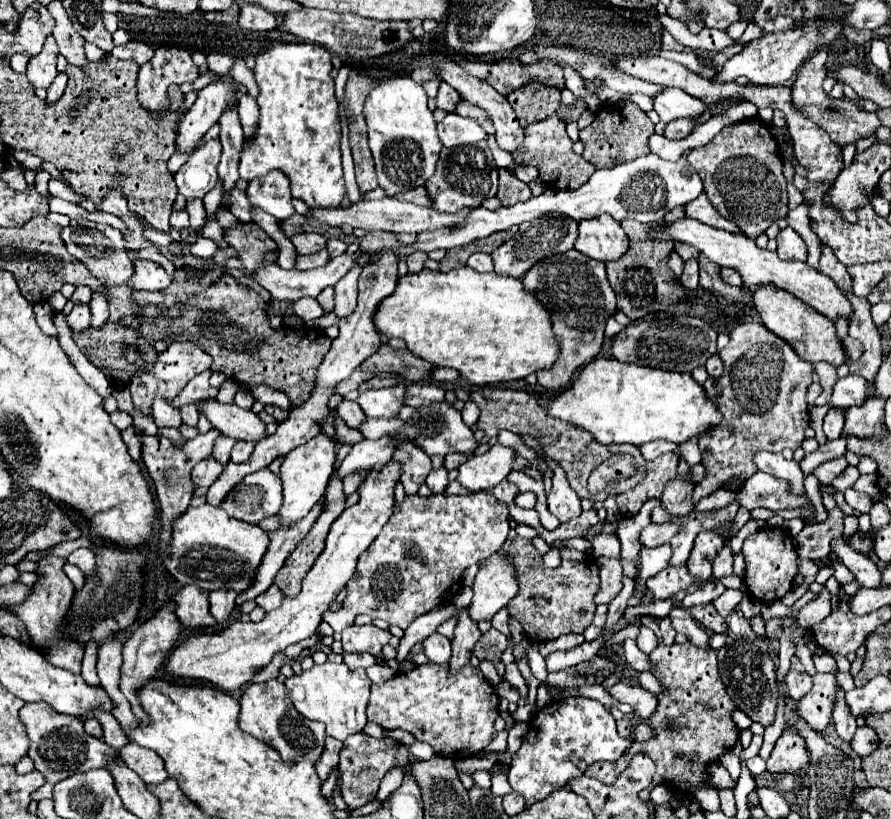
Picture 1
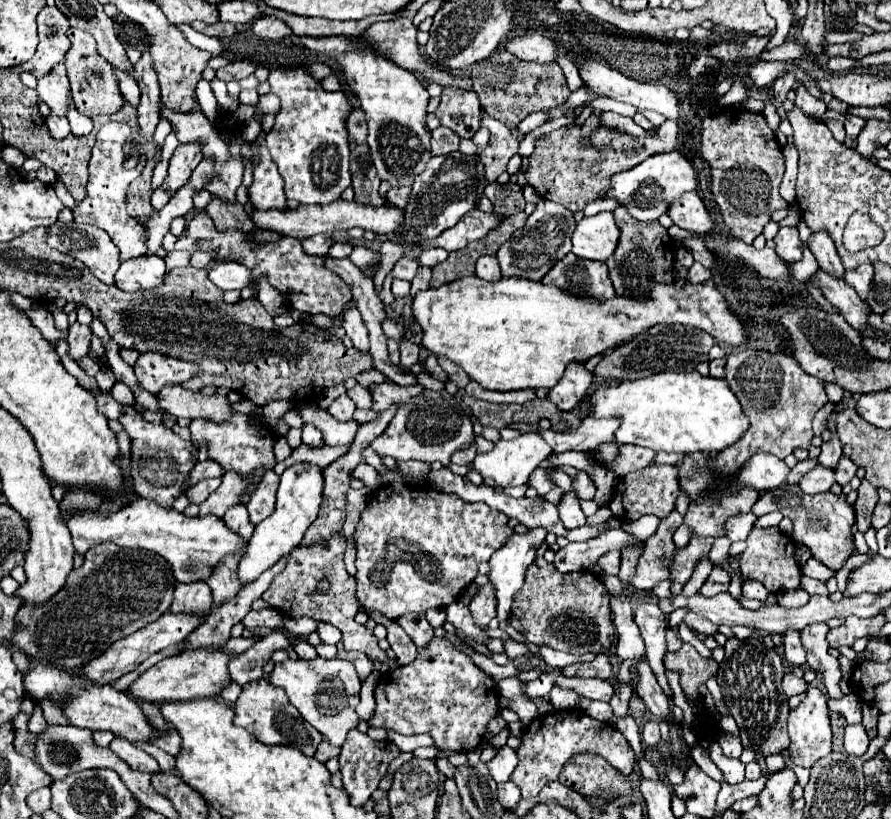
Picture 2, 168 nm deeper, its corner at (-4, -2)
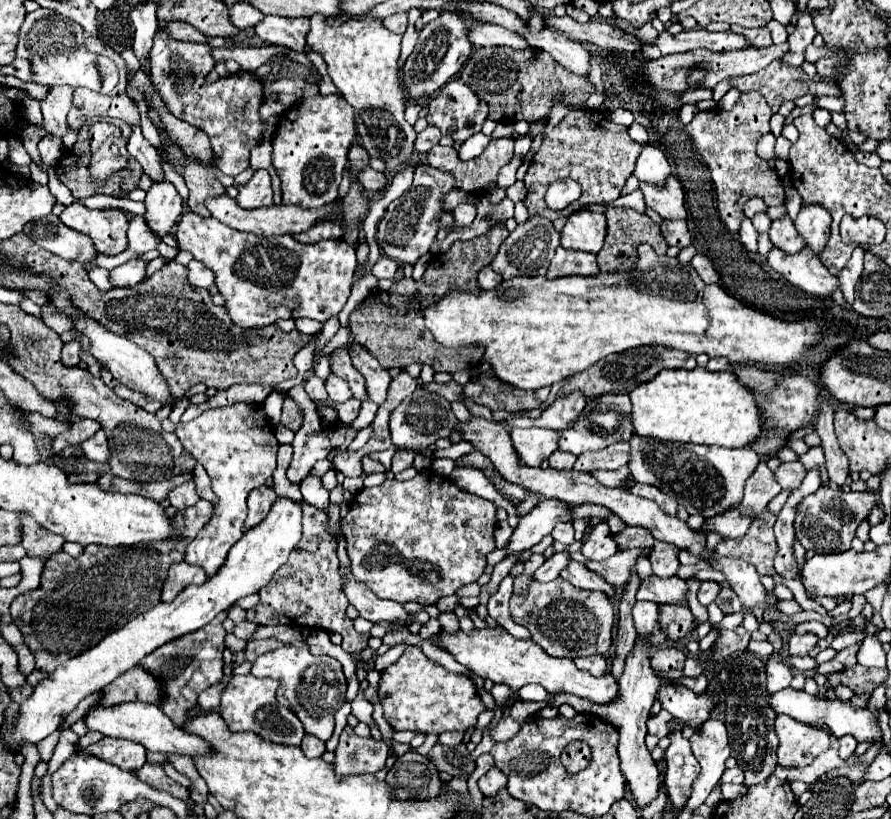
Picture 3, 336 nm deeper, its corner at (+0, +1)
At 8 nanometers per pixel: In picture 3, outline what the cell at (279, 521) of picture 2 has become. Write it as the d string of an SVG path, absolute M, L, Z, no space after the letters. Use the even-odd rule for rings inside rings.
M277 497L273 503L271 511L267 517L255 525L253 529L245 531L245 535L237 541L237 545L229 551L227 561L223 569L205 581L205 585L189 585L183 589L171 603L159 603L155 609L149 609L147 613L141 613L135 617L135 621L129 621L123 629L117 629L111 633L111 637L105 637L95 649L89 649L71 661L65 661L55 669L51 675L47 675L23 701L19 709L19 719L9 725L5 723L3 727L3 741L7 749L15 751L19 743L39 743L47 735L51 735L61 721L77 707L81 699L87 695L101 691L105 685L115 681L119 675L135 667L145 655L161 647L163 643L169 643L181 635L193 633L207 623L215 619L219 611L227 611L231 605L235 605L237 599L257 593L267 581L271 581L273 573L287 561L289 553L295 549L299 543L303 531L301 531L301 503L287 499L287 497Z

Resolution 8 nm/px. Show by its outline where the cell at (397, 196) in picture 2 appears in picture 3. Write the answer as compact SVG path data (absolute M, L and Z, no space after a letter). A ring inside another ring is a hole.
M367 167L363 173L359 173L359 181L363 183L363 187L371 193L381 193L387 189L389 179L385 173L379 173L371 167Z

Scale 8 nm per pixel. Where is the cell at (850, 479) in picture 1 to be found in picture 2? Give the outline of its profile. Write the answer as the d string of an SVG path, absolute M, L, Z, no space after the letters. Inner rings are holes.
M841 456L839 464L835 468L835 482L841 484L841 486L845 486L845 484L851 482L851 478L855 476L855 472L857 472L857 466L847 456Z

